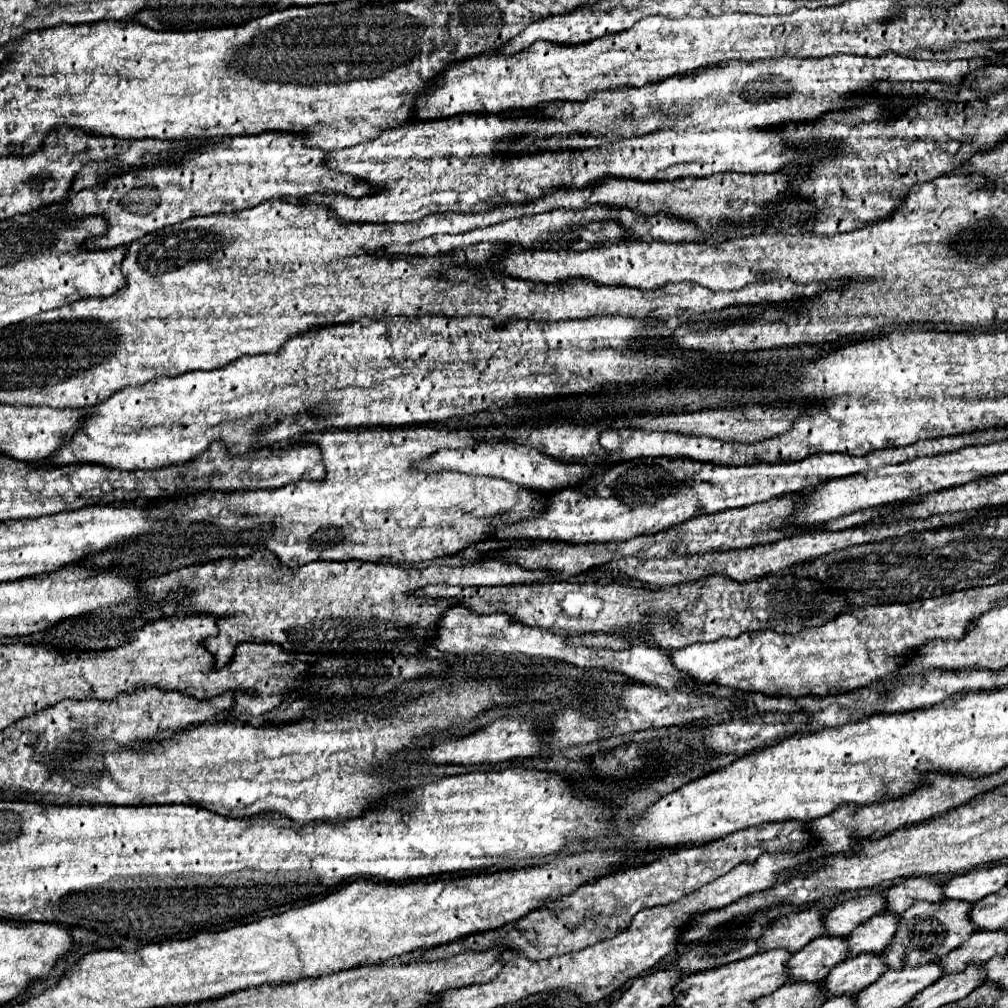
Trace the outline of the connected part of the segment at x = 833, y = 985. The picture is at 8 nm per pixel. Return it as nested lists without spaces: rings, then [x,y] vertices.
[[[860,953],[836,965],[836,969],[832,969],[832,973],[824,979],[822,987],[828,995],[858,993],[876,983],[886,969],[888,967],[884,965],[880,953]]]

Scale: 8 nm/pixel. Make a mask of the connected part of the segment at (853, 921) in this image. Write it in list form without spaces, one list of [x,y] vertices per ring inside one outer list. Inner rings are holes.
[[[876,891],[864,897],[854,897],[826,913],[824,917],[826,935],[850,935],[854,927],[862,925],[874,915],[884,913],[886,907],[888,903],[884,891]]]

